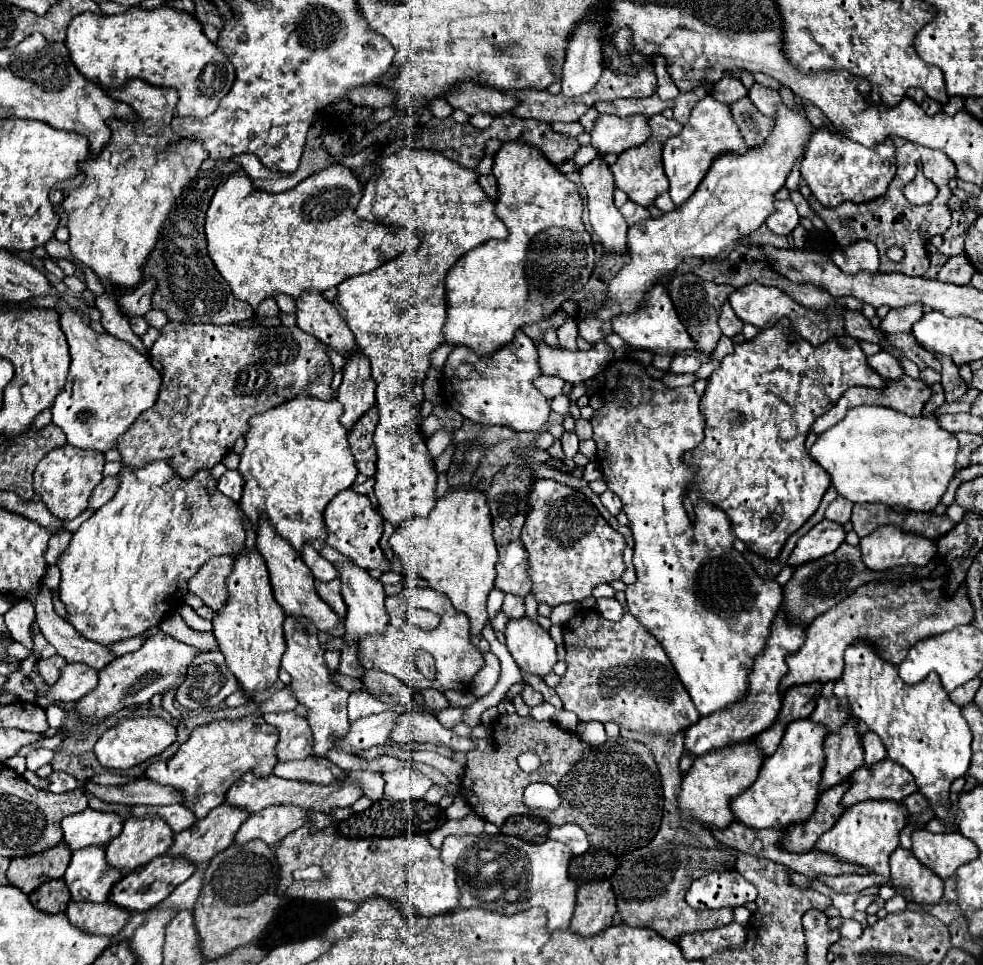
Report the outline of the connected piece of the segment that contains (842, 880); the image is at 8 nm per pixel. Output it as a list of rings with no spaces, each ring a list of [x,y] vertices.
[[[867,800],[863,804],[855,804],[845,810],[845,814],[837,820],[837,824],[825,832],[819,842],[815,844],[819,850],[833,854],[835,858],[855,862],[861,866],[869,866],[873,874],[867,876],[821,876],[819,880],[833,888],[835,892],[843,894],[855,894],[861,892],[873,884],[883,886],[889,882],[889,856],[899,846],[899,832],[905,828],[909,818],[907,808],[901,802],[893,800]]]

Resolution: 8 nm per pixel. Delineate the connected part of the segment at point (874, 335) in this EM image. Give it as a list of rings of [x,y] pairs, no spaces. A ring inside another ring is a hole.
[[[845,310],[845,332],[857,340],[869,340],[869,342],[877,342],[881,334],[871,326],[871,322],[861,312],[853,310]]]

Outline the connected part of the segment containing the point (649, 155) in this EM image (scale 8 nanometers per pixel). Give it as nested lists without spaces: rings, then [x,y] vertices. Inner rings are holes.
[[[651,116],[649,118],[649,124],[651,124],[651,130],[653,130],[653,136],[647,144],[641,144],[637,148],[629,148],[625,150],[617,162],[611,166],[611,172],[615,176],[615,186],[619,190],[623,190],[631,202],[639,204],[639,206],[653,206],[655,198],[663,192],[669,190],[669,182],[667,182],[667,176],[665,176],[665,170],[661,166],[661,148],[665,144],[665,140],[669,136],[675,136],[679,134],[679,130],[683,128],[681,124],[677,124],[675,120],[667,120],[665,116]]]

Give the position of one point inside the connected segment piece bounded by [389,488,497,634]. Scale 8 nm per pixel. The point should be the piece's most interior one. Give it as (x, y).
(453, 549)

